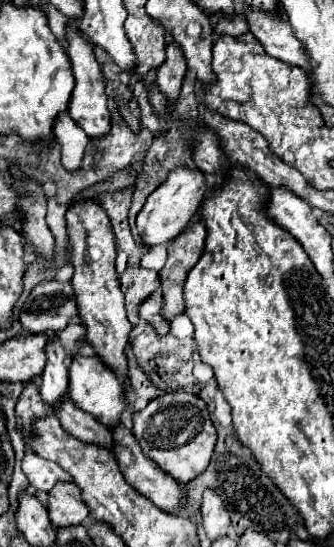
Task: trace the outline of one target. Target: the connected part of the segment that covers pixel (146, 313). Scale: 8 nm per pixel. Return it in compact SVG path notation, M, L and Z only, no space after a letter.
M157 288L149 298L145 298L139 306L139 318L143 318L145 322L149 322L157 334L167 334L169 332L169 322L165 322L165 318L161 318L161 290Z

